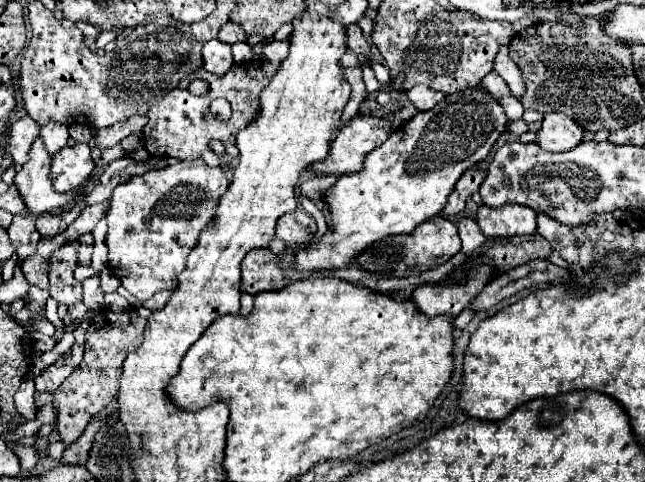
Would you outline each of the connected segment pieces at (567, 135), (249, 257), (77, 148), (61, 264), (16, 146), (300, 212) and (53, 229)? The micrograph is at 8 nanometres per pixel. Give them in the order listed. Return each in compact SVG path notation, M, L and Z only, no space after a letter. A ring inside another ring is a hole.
M550 113L542 121L542 129L536 133L534 143L538 143L548 153L570 151L582 141L584 129L576 125L570 117L562 113Z
M270 249L248 251L242 259L242 291L256 295L260 291L282 289L286 283L288 279Z
M78 143L74 147L62 147L62 151L52 157L50 181L56 191L64 193L86 183L92 171L94 161L90 157L90 147Z
M58 247L50 255L50 295L64 305L74 305L82 301L82 283L74 279L74 269L78 261L78 253L74 247Z
M30 115L18 119L14 123L14 131L10 131L10 155L14 157L14 163L22 165L28 159L30 147L34 143L34 139L38 137L40 125L34 123L34 119L30 119Z
M298 207L294 213L286 213L282 215L282 219L278 219L276 237L284 241L288 247L296 247L308 243L308 231L314 229L316 229L314 219L306 215L302 207Z
M42 213L38 215L36 219L36 229L40 235L58 235L66 229L66 223L62 221L60 215L54 215L54 213Z

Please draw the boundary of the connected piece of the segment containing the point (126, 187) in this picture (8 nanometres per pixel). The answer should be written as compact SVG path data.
M202 159L180 161L176 165L154 169L144 175L134 175L116 185L110 197L110 211L106 213L108 233L108 267L122 281L122 285L140 301L148 301L160 289L174 289L178 275L186 269L186 255L198 243L198 235L212 221L218 199L228 189L228 179L222 167L210 167Z

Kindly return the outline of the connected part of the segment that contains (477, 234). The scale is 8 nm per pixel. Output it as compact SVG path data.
M462 217L458 221L458 233L462 239L462 253L474 253L486 239L482 235L478 223L474 223L474 219L470 219L470 217Z

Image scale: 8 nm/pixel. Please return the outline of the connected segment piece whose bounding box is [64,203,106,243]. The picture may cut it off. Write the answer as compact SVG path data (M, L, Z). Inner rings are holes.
M98 203L98 205L86 207L86 209L80 213L80 217L78 217L72 225L68 225L68 229L64 231L66 237L68 237L68 243L70 243L70 241L76 241L82 233L92 231L92 229L96 227L96 223L100 221L100 217L104 215L104 209L106 209L104 203Z

